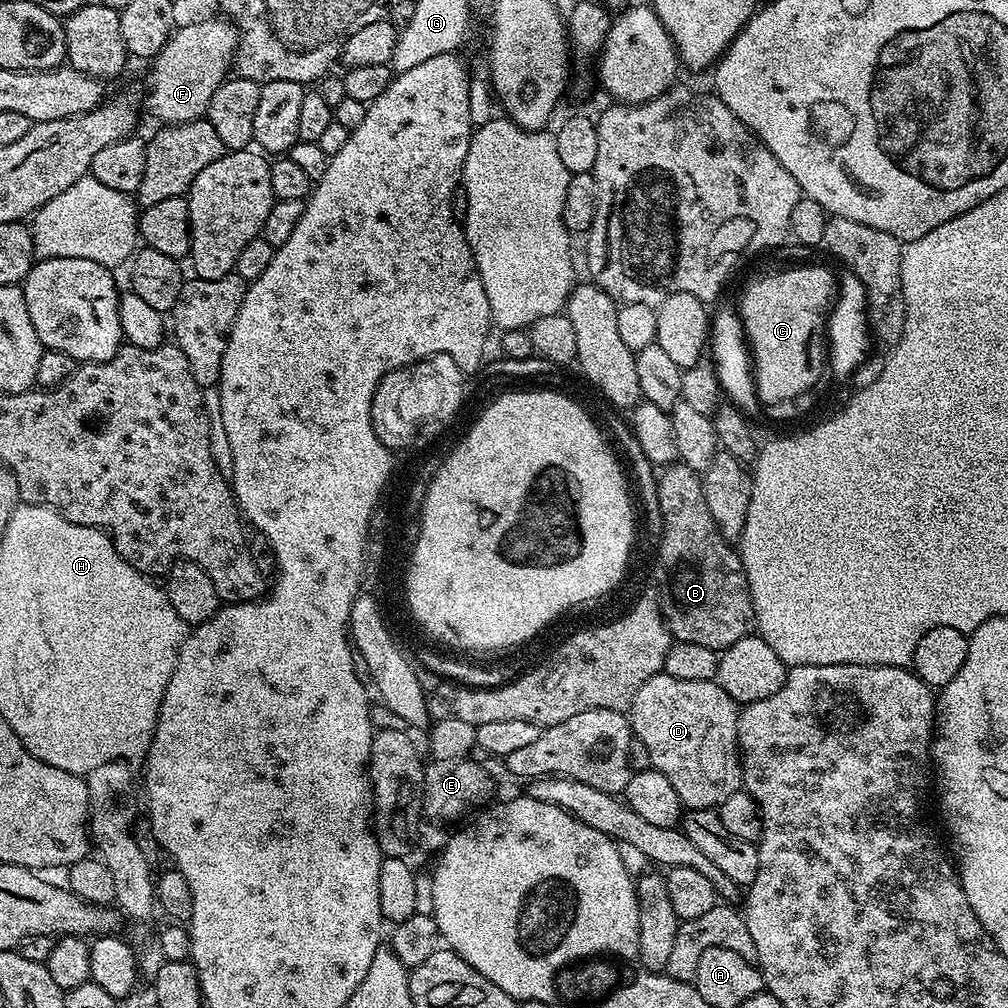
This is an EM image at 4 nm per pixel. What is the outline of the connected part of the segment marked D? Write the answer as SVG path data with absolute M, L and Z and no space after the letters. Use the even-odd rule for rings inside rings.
M657 674L638 686L630 705L632 735L647 747L651 767L670 781L670 786L674 786L674 794L678 794L685 809L719 809L720 804L741 787L742 756L738 751L740 713L736 700L730 698L730 694L726 694L726 690L722 690L715 680L682 682L682 678Z

